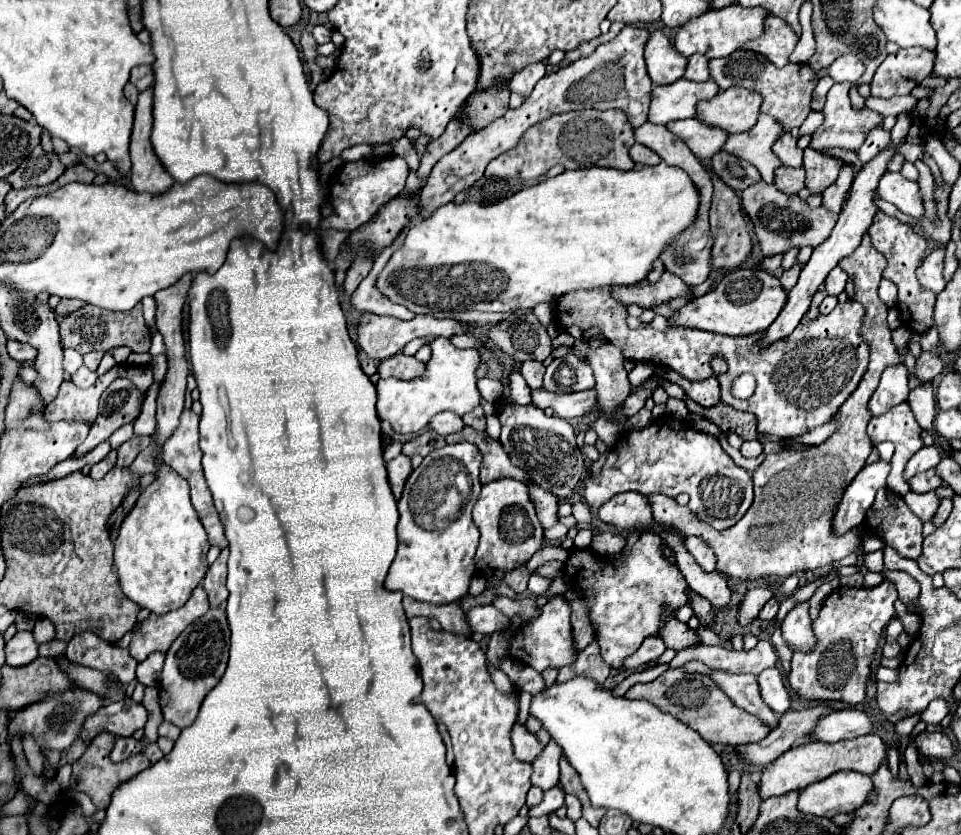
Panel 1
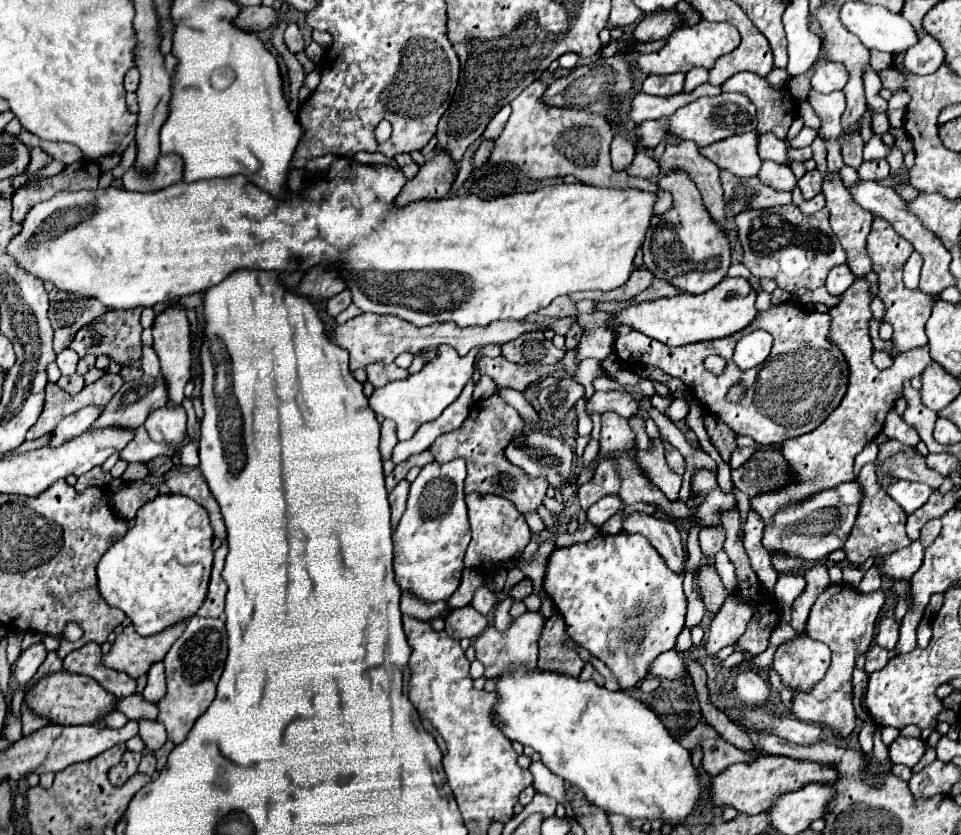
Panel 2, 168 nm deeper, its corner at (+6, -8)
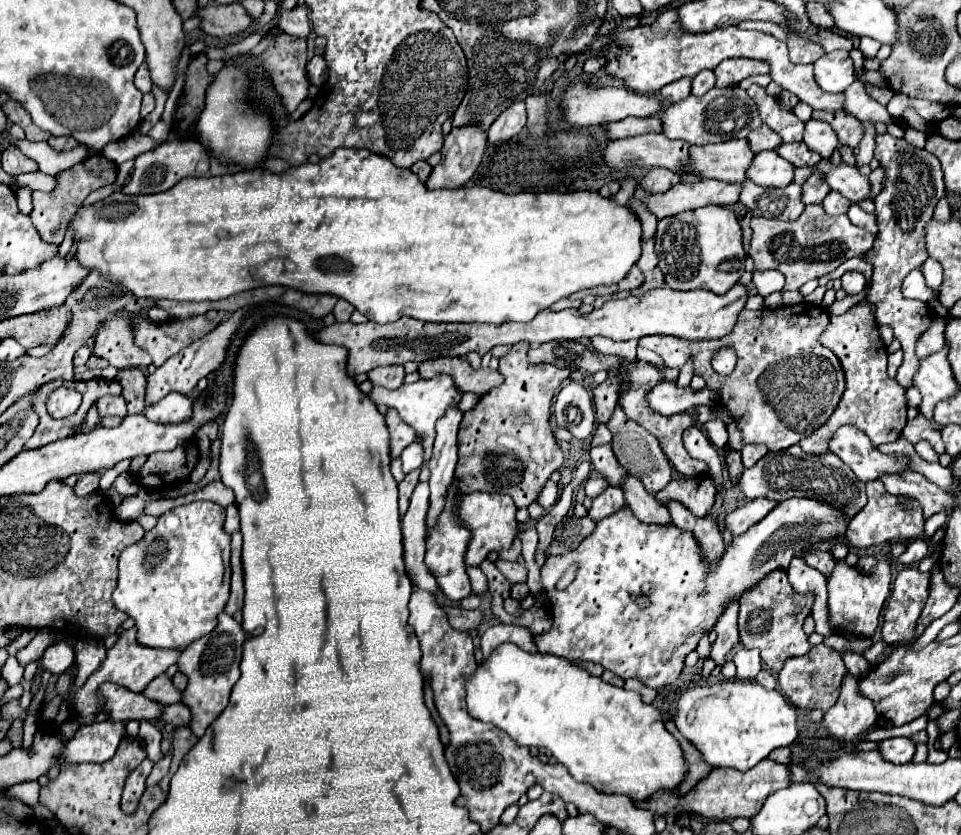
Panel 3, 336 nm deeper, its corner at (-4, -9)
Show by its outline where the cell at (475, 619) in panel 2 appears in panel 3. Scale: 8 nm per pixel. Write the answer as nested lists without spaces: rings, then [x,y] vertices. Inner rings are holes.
[[[452,605],[452,607],[444,607],[446,615],[448,615],[448,623],[458,629],[458,631],[470,631],[470,629],[476,629],[484,615],[480,609],[476,611],[466,611],[466,609],[460,609],[458,605]]]

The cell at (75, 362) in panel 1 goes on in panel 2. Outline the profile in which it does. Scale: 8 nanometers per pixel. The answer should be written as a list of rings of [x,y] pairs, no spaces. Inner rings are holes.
[[[66,348],[66,350],[62,350],[62,352],[58,354],[58,358],[56,358],[56,364],[58,364],[58,368],[60,368],[62,376],[72,376],[72,374],[76,372],[78,356],[76,356],[76,352],[72,352],[70,348]]]

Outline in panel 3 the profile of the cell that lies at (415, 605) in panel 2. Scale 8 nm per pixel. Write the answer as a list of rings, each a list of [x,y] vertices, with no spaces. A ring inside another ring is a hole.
[[[420,483],[410,499],[408,513],[402,517],[402,543],[406,569],[418,589],[436,593],[438,585],[434,575],[424,563],[426,553],[426,509],[428,509],[428,483]]]

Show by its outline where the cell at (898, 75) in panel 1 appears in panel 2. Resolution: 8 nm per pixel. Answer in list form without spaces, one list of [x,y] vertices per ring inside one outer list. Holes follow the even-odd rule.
[[[922,34],[918,44],[908,48],[902,58],[902,68],[912,74],[932,74],[940,68],[944,60],[944,50],[932,36]]]

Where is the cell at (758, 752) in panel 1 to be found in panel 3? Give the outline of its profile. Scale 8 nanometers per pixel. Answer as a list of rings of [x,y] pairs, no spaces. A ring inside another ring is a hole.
[[[666,721],[666,729],[678,739],[680,747],[682,747],[682,753],[684,753],[684,759],[688,763],[688,769],[686,769],[686,777],[680,781],[680,785],[676,787],[678,793],[688,793],[706,773],[710,773],[710,767],[702,761],[702,755],[698,751],[694,751],[694,747],[688,745],[688,741],[676,731],[676,725],[672,721]]]

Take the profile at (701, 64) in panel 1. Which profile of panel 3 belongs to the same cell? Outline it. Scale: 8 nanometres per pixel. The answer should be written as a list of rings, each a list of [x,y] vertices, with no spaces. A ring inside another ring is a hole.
[[[702,71],[692,79],[692,93],[694,95],[704,95],[706,91],[710,91],[716,83],[714,71]]]

